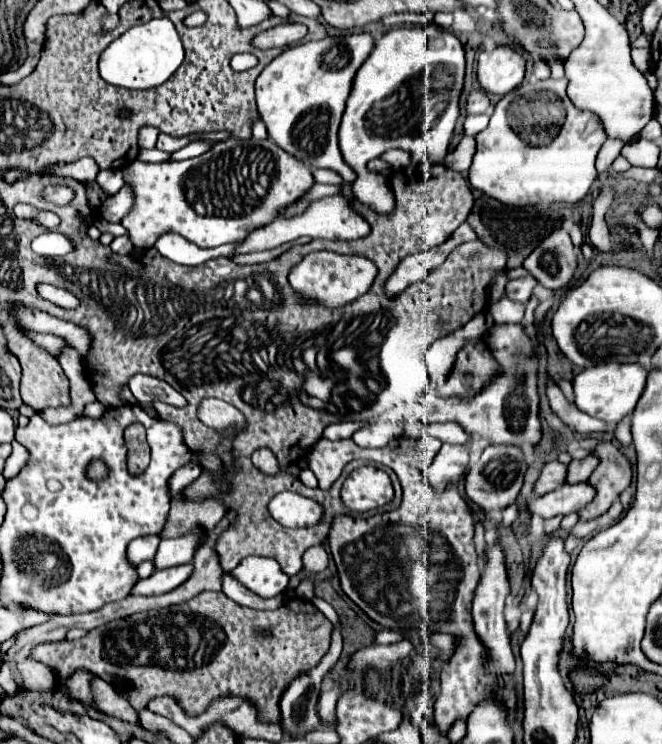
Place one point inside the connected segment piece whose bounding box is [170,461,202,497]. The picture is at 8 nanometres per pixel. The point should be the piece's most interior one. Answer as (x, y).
(187, 473)

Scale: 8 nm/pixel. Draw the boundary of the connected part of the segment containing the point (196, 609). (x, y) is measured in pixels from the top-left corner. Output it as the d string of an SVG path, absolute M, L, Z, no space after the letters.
M202 591L198 597L168 607L164 611L134 613L126 619L118 619L98 629L92 629L86 637L78 641L38 645L36 649L32 649L32 657L40 663L50 665L62 677L70 675L74 669L80 667L92 671L94 675L120 689L136 711L146 709L146 705L154 697L170 695L180 705L184 705L186 713L198 715L202 713L202 709L210 707L210 701L214 701L214 697L236 695L254 701L260 721L274 723L278 719L280 693L294 675L304 673L320 663L320 659L330 647L330 631L332 623L310 601L304 601L300 597L286 601L282 609L276 611L254 611L236 605L224 593Z

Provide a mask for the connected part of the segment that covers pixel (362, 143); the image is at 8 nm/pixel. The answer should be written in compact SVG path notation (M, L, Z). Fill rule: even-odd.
M402 27L402 29L392 29L392 31L388 31L378 43L376 43L376 47L372 49L372 53L370 53L370 57L362 63L362 67L358 69L358 73L356 73L356 77L354 77L354 85L352 85L352 93L350 93L350 97L348 97L348 103L346 103L346 111L344 111L344 115L342 115L342 123L340 123L340 133L338 133L338 137L340 137L340 141L342 141L342 157L344 157L344 161L358 173L358 179L354 181L354 197L358 199L358 201L362 201L364 205L370 205L370 209L376 209L378 213L390 213L392 209L394 209L394 193L392 193L392 189L388 187L388 181L380 175L380 173L376 173L376 171L372 171L372 169L368 169L368 163L372 161L372 159L376 159L376 157L380 157L382 153L386 153L388 149L404 149L404 151L408 151L410 155L412 155L412 161L416 161L416 163L422 163L422 161L430 161L430 163L444 163L444 157L446 157L446 149L448 149L448 143L450 143L450 137L452 137L452 131L454 131L454 125L456 125L456 119L458 119L458 97L460 97L460 91L462 91L462 83L464 83L464 65L466 65L466 61L464 61L464 47L462 47L462 43L452 35L452 33L448 33L448 31L438 31L436 27L412 27L412 29L406 29L406 27Z

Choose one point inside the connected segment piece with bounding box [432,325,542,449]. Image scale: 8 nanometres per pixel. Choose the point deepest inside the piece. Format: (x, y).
(506, 412)

